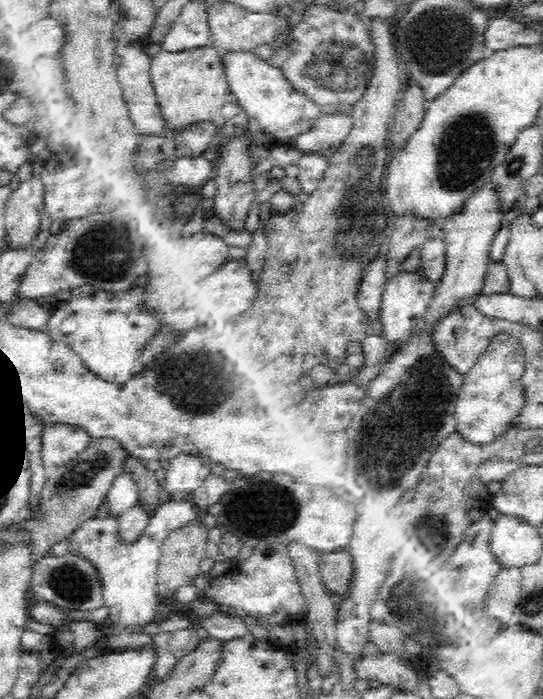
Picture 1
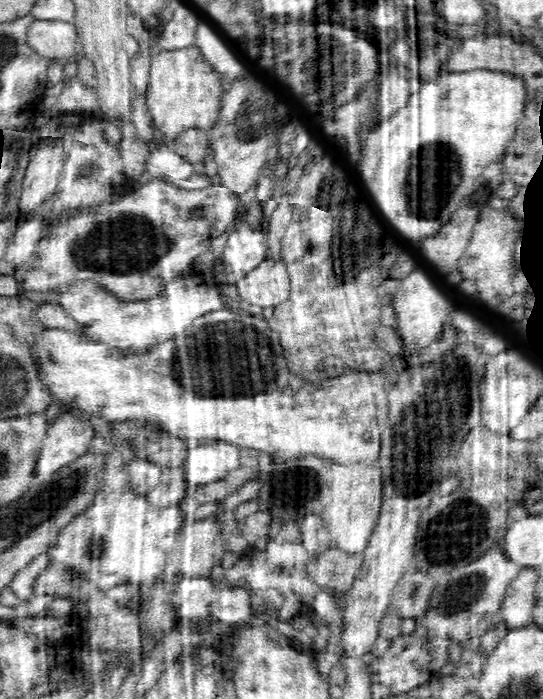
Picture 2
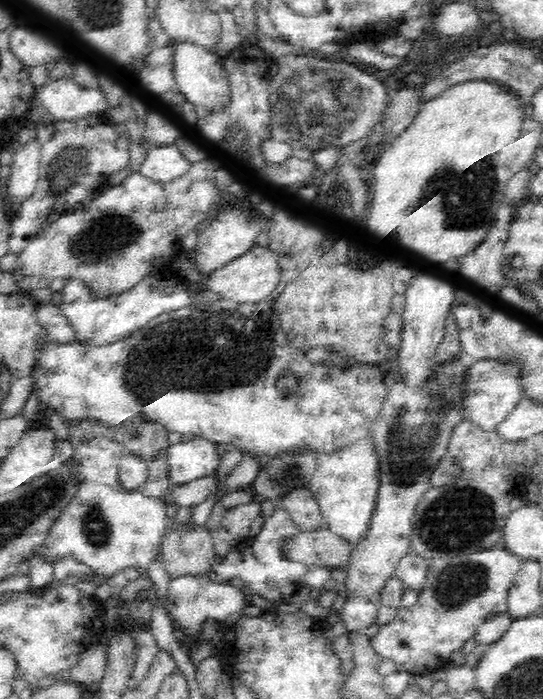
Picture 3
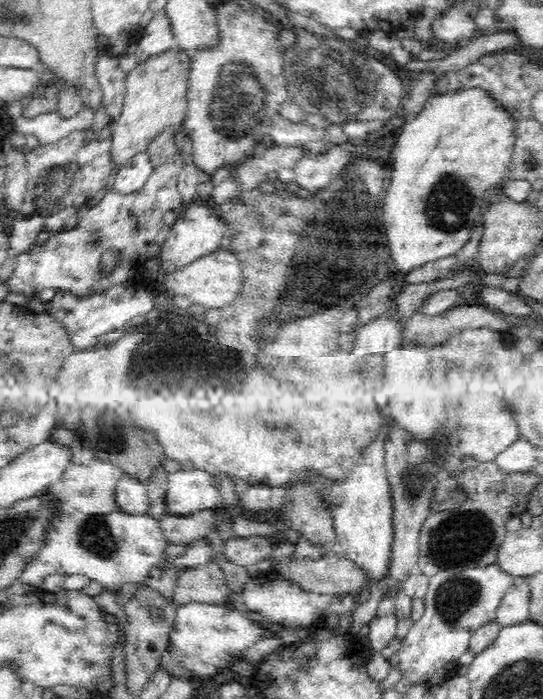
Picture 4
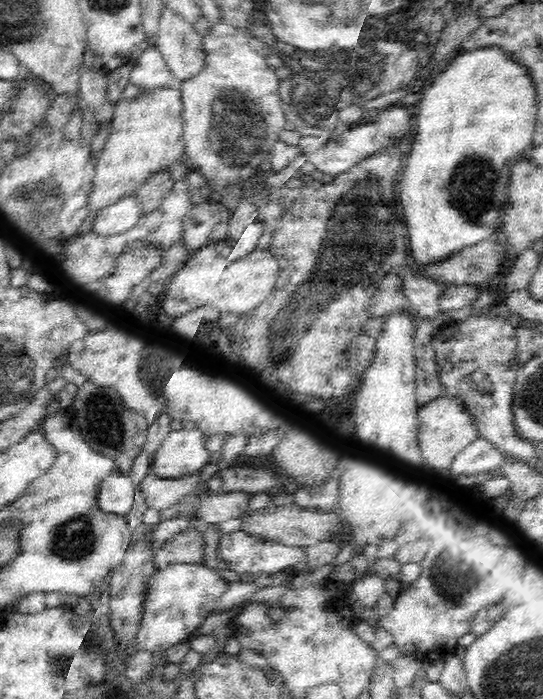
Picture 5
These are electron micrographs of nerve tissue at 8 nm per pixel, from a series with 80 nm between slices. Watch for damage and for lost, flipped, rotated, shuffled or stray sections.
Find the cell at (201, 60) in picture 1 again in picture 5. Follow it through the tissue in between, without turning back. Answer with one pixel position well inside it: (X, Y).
(146, 137)

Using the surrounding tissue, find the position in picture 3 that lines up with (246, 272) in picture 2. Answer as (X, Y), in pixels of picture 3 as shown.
(220, 265)

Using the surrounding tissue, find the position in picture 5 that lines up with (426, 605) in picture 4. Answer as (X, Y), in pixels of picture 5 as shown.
(425, 575)

